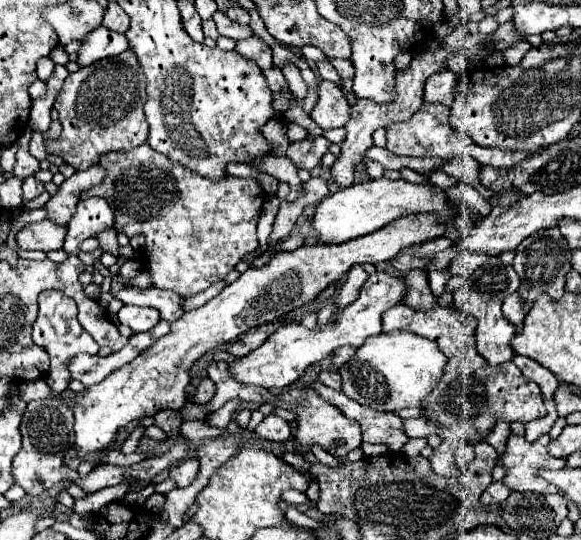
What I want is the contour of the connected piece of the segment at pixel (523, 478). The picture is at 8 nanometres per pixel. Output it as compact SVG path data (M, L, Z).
M549 434L541 436L537 442L529 444L523 436L509 436L507 452L501 456L503 466L507 468L507 476L503 484L517 492L537 492L537 494L551 494L559 492L553 484L539 476L539 468L547 470L561 470L565 468L565 460L553 458L549 450Z

